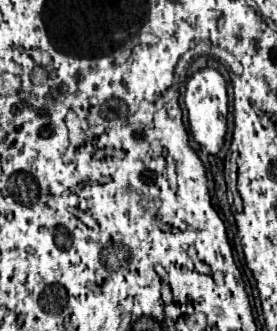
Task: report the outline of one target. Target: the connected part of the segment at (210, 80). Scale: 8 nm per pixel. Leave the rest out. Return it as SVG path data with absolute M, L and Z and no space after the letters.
M206 66L194 72L192 78L186 82L184 104L188 108L188 120L190 120L190 130L194 134L194 140L202 148L206 148L210 154L218 154L224 144L226 115L228 114L227 86L222 74L212 66Z

